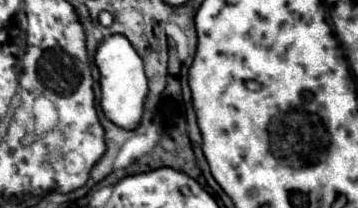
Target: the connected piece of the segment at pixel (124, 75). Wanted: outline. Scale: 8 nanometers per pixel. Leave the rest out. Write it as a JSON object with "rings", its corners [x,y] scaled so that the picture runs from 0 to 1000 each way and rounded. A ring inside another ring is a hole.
{"rings":[[[310,163],[293,183],[265,250],[265,308],[277,327],[277,413],[282,413],[282,519],[293,558],[355,625],[383,615],[394,548],[399,548],[399,500],[411,462],[411,375],[399,346],[399,288],[366,221],[366,202],[344,163]]]}

